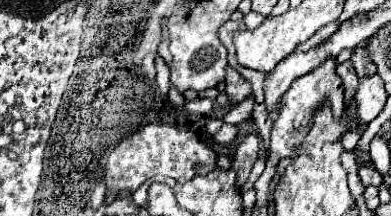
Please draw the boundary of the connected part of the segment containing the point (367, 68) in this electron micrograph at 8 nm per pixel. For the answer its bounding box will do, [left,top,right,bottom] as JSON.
[351,42,375,78]

